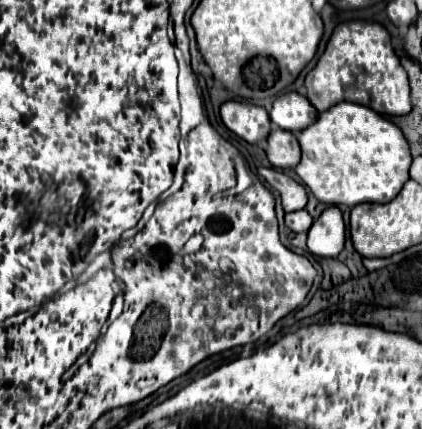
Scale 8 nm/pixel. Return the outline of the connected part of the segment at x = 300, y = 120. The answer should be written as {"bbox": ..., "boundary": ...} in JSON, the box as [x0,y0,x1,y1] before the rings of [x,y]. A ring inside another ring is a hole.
{"bbox":[269,92,319,132],"boundary":[[[287,92],[273,102],[273,110],[269,112],[271,122],[289,132],[301,132],[309,124],[313,124],[319,116],[315,106],[297,92]]]}

